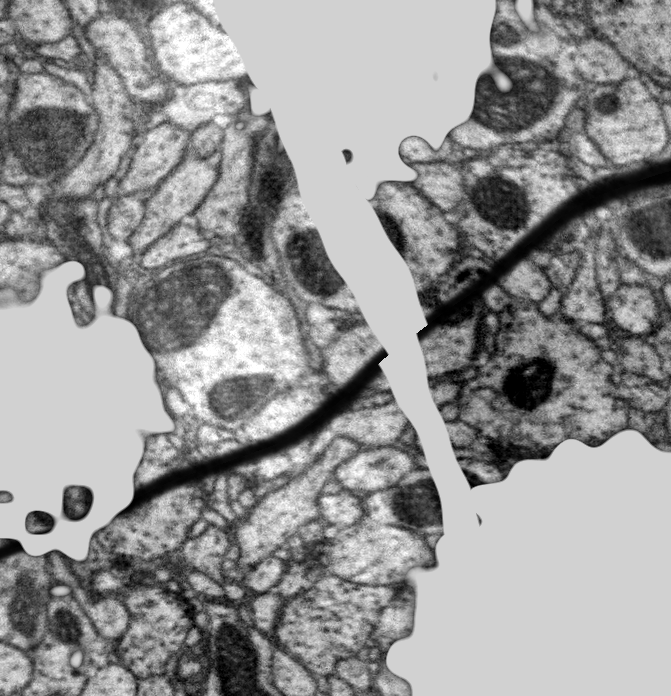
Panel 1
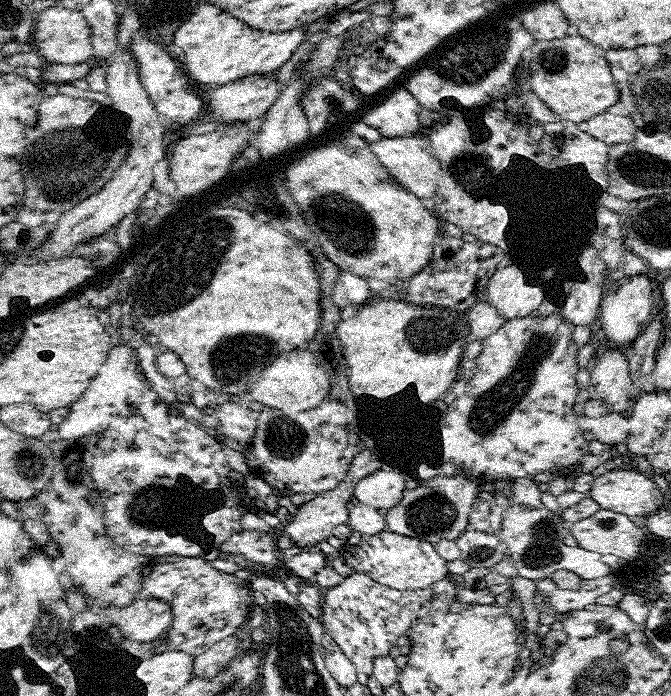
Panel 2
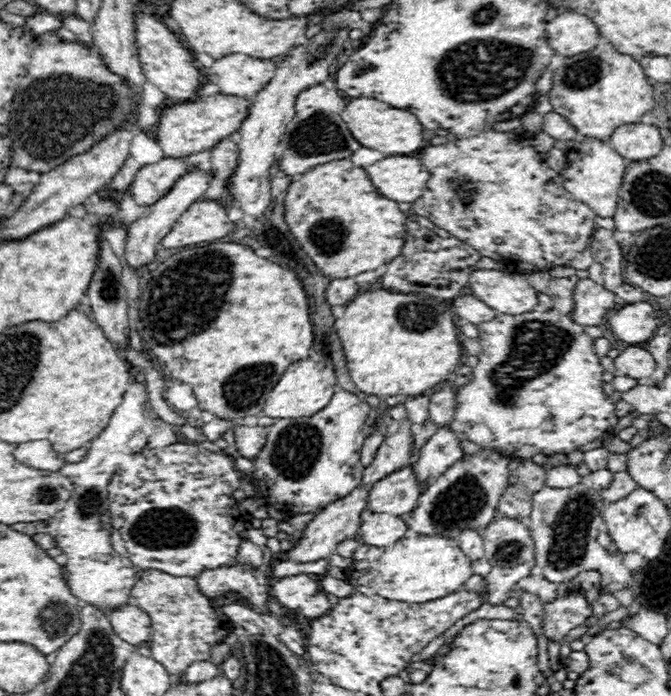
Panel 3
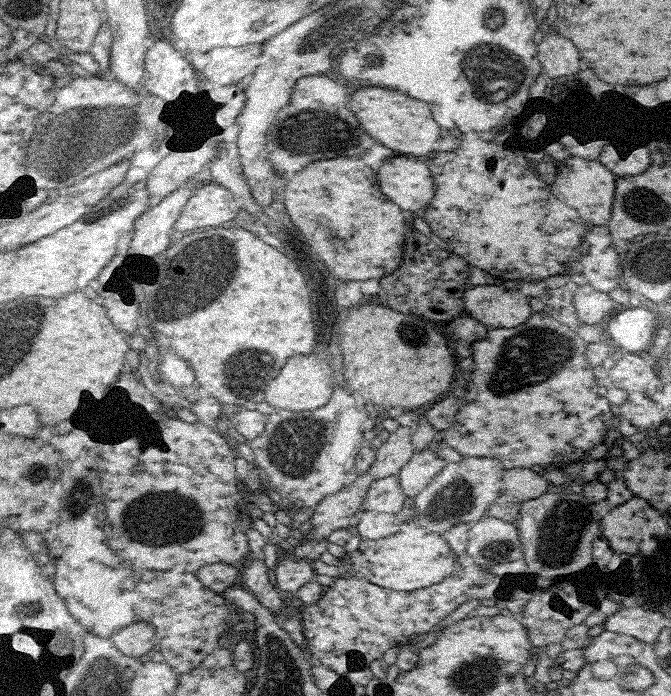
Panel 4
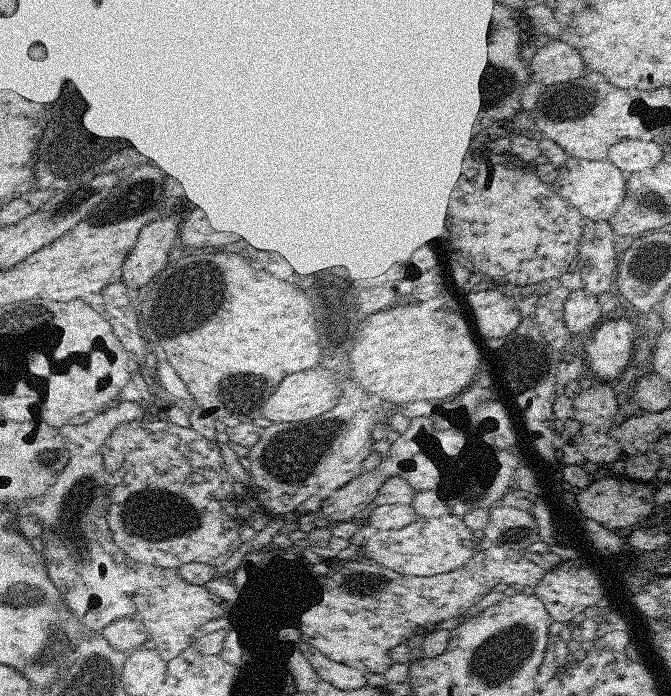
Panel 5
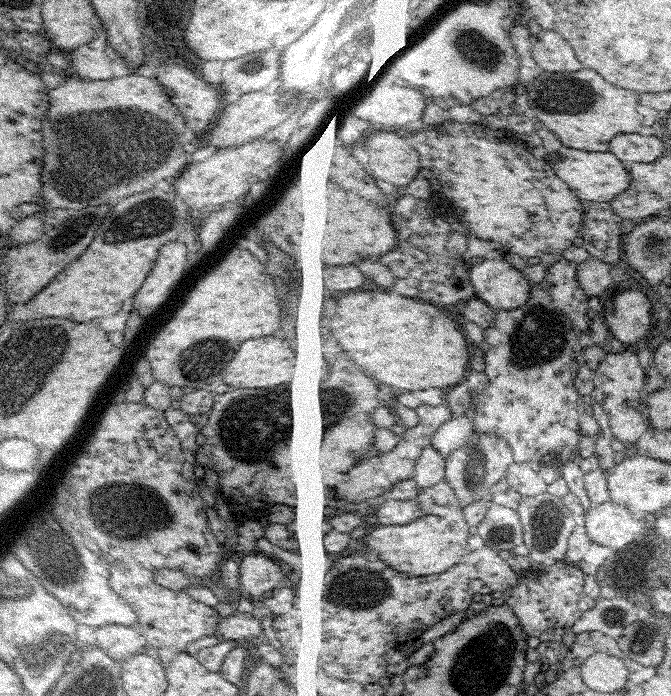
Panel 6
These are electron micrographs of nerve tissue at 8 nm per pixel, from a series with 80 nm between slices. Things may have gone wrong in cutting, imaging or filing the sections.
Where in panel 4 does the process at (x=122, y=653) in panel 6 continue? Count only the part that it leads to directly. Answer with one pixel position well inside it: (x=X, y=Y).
(x=136, y=640)

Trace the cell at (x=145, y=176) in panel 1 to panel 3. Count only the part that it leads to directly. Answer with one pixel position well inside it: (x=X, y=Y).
(x=185, y=129)

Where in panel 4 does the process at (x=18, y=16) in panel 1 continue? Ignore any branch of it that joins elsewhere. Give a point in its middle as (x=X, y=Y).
(x=78, y=23)

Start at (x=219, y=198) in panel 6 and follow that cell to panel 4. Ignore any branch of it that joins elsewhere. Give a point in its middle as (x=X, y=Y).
(x=180, y=165)

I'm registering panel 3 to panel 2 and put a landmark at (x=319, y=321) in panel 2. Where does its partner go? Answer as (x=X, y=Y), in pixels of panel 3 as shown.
(x=316, y=329)

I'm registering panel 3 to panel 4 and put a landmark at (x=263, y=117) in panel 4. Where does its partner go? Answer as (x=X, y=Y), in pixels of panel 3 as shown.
(x=272, y=129)

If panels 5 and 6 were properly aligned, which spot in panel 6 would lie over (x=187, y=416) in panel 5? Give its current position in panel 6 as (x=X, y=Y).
(x=146, y=391)

